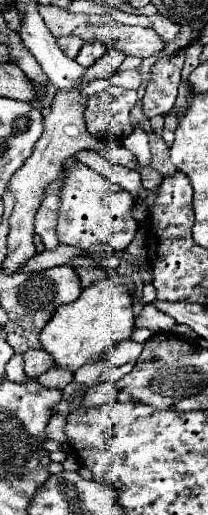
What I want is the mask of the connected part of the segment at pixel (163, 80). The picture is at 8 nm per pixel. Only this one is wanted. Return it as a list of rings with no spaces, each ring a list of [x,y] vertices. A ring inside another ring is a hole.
[[[178,51],[176,55],[160,59],[152,67],[150,83],[148,83],[146,95],[144,95],[146,117],[164,115],[174,107],[176,95],[178,95],[178,85],[180,85],[182,65],[184,65],[184,51]]]

